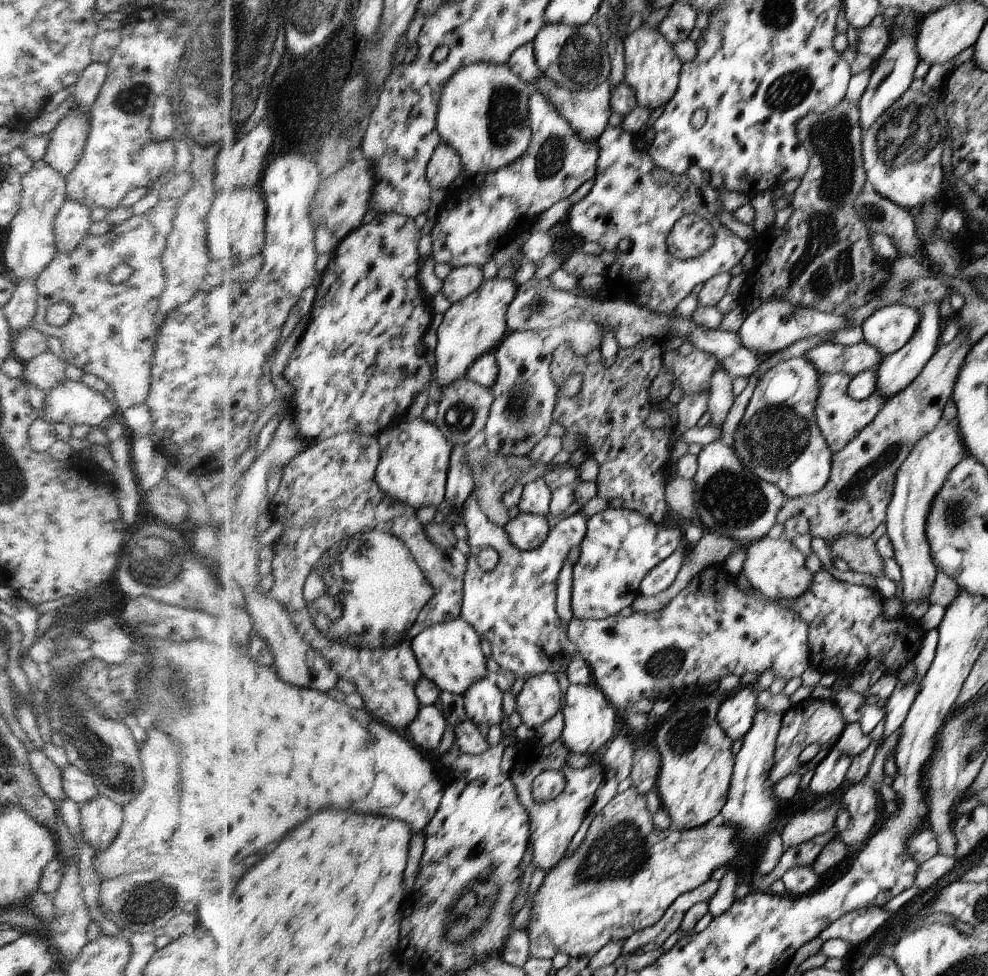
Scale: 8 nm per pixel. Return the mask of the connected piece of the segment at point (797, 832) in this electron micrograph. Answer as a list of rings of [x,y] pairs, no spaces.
[[[835,799],[823,810],[811,812],[807,808],[800,815],[790,819],[781,832],[784,852],[791,846],[814,838],[816,834],[821,835],[828,832],[835,826],[835,820],[840,809],[840,801]]]

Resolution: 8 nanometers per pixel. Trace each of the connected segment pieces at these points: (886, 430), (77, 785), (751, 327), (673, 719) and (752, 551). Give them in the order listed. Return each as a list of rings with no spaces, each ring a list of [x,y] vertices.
[[[962,329],[948,344],[938,348],[938,352],[930,359],[918,378],[896,397],[886,401],[880,414],[857,435],[856,439],[852,439],[841,451],[833,453],[829,482],[822,487],[822,490],[811,495],[786,498],[783,508],[780,507],[777,512],[775,522],[782,524],[790,517],[804,517],[809,522],[811,536],[822,538],[827,544],[844,532],[869,537],[887,519],[886,508],[889,508],[888,504],[893,500],[888,496],[893,496],[892,488],[896,488],[896,472],[900,472],[915,445],[938,426],[944,406],[948,398],[953,396],[952,388],[957,384],[961,368],[970,350],[972,350],[971,334],[968,329]]]
[[[66,765],[61,769],[61,786],[67,798],[83,805],[100,795],[95,788],[92,777],[82,772],[76,765]]]
[[[780,299],[762,303],[754,312],[746,316],[739,330],[741,343],[755,353],[773,355],[775,352],[784,351],[797,340],[836,331],[844,327],[844,318],[829,313],[821,313],[811,308],[794,306]]]
[[[703,693],[699,699],[668,714],[653,731],[651,743],[661,756],[657,795],[661,808],[680,829],[704,826],[723,810],[727,801],[730,776],[735,766],[734,754],[730,752],[731,738],[720,722],[716,722],[716,710],[720,706],[716,693]]]
[[[783,536],[777,539],[764,537],[752,541],[744,551],[746,557],[741,572],[751,586],[764,597],[792,600],[805,593],[809,589],[809,584],[813,582],[812,574],[804,566],[804,556]]]

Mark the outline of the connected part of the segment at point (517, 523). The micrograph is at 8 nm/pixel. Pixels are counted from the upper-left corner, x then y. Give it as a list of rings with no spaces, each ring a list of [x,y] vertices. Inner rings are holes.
[[[519,513],[510,519],[503,528],[511,543],[521,551],[537,549],[549,536],[548,518]]]

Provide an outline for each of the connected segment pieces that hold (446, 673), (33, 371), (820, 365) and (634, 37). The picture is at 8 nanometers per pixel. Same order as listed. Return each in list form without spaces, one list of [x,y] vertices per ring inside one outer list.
[[[463,616],[449,623],[438,623],[414,639],[413,647],[423,673],[443,692],[465,695],[470,687],[490,675],[476,629]]]
[[[49,350],[24,365],[24,382],[46,392],[51,391],[66,378],[64,370],[67,362],[60,360]]]
[[[824,341],[808,349],[804,358],[821,374],[842,373],[849,377],[872,370],[882,360],[879,350],[866,341],[846,346]]]
[[[645,22],[623,41],[625,48],[625,77],[637,97],[637,106],[654,111],[668,103],[680,86],[680,58],[673,44],[658,28],[652,29]]]

